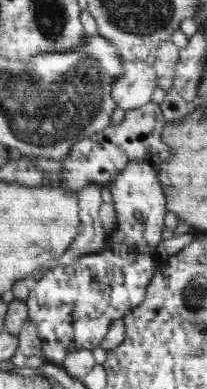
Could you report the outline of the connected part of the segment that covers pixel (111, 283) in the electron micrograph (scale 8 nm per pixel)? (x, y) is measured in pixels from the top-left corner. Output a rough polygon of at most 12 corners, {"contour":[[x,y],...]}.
{"contour":[[155,168],[110,183],[101,253],[48,269],[25,303],[60,364],[144,302],[166,198]]}

